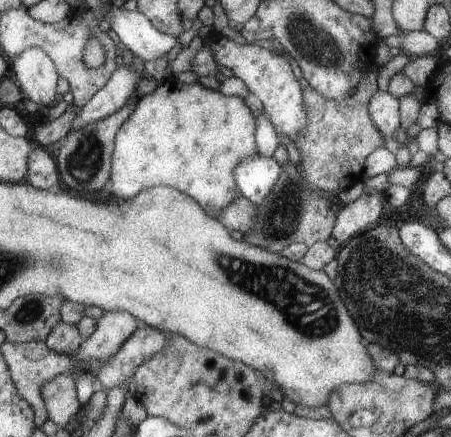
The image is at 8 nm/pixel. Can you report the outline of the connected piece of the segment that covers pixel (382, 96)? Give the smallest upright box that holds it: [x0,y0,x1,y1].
[370,91,400,155]

